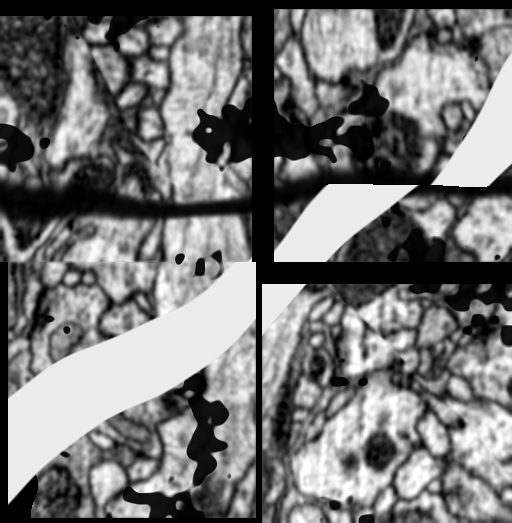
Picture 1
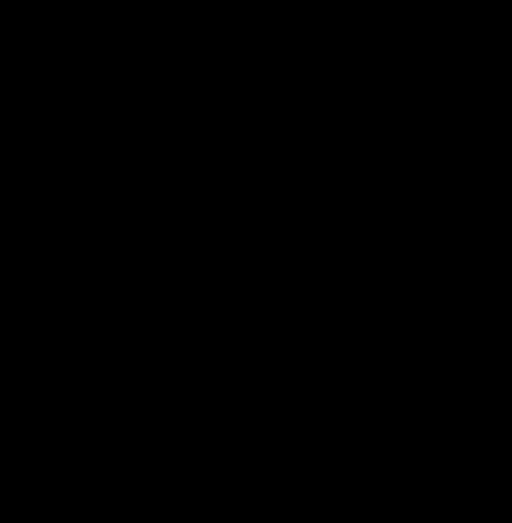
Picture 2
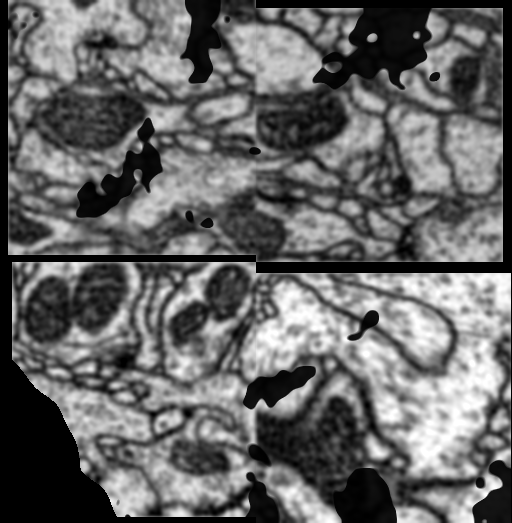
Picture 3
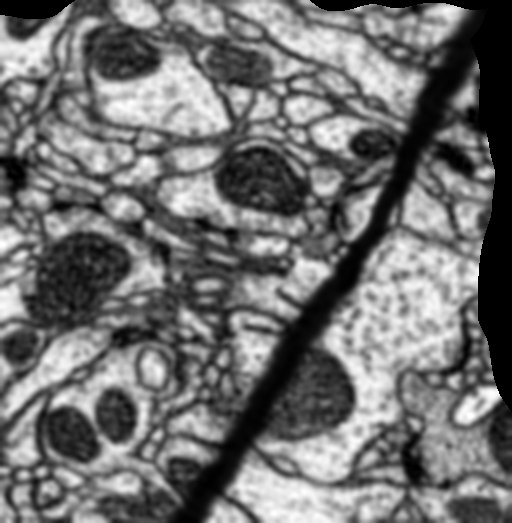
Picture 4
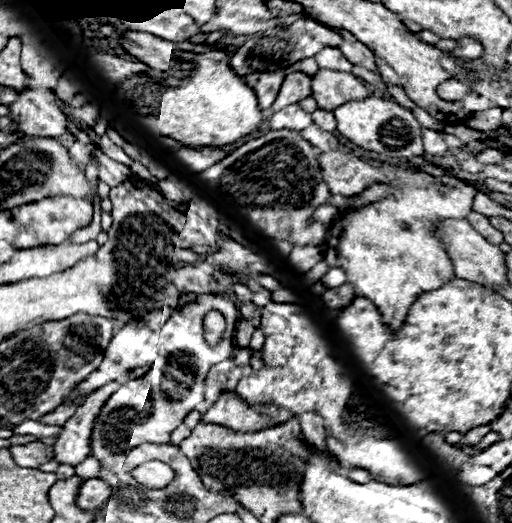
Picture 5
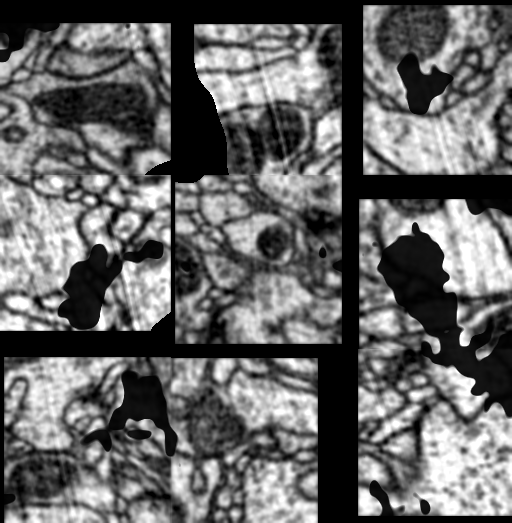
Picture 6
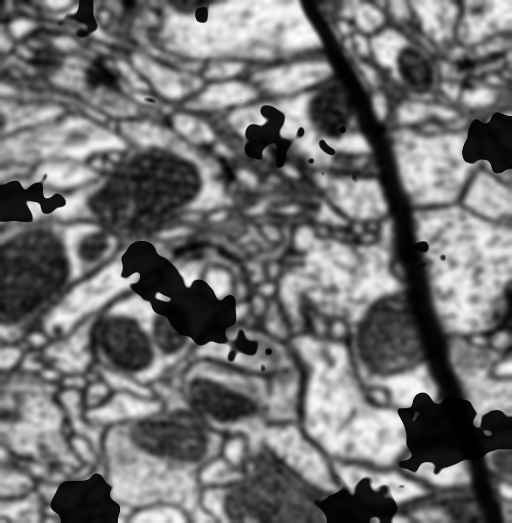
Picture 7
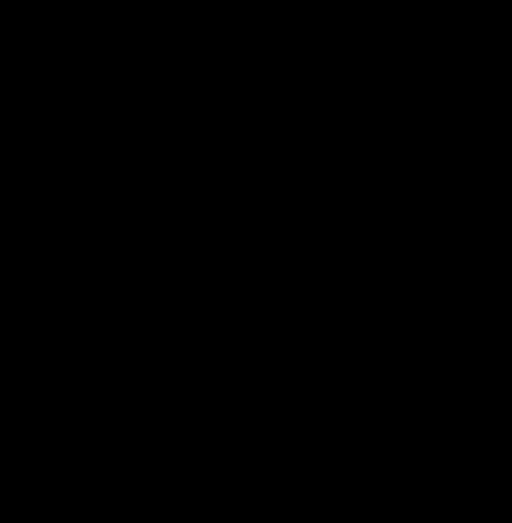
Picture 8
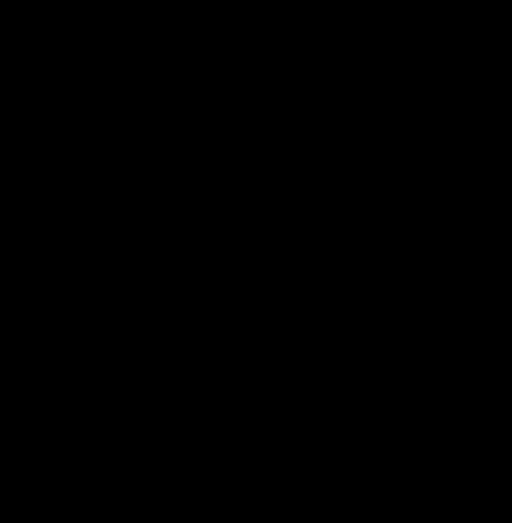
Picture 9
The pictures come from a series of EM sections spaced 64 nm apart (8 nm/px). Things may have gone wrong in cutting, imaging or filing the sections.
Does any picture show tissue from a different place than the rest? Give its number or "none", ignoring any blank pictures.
1

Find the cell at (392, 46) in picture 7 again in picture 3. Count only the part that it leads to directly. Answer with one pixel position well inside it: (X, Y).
(453, 68)

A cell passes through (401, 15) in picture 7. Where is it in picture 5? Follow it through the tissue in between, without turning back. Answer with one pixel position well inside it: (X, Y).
(357, 53)

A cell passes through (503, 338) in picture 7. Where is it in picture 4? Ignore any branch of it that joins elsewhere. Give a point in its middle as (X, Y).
(453, 380)

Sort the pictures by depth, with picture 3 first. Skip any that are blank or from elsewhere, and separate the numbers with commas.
3, 6, 5, 4, 7

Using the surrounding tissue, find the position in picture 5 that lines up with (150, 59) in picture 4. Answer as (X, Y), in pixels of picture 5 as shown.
(180, 73)

